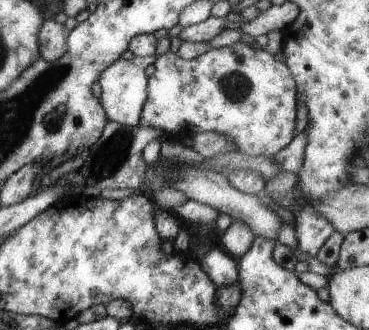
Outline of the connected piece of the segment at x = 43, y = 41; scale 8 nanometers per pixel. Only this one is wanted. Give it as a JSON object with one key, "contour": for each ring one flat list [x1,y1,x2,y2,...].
{"contour":[[42,20,37,33,38,51,44,61,57,60,66,49,67,29,53,20]]}

